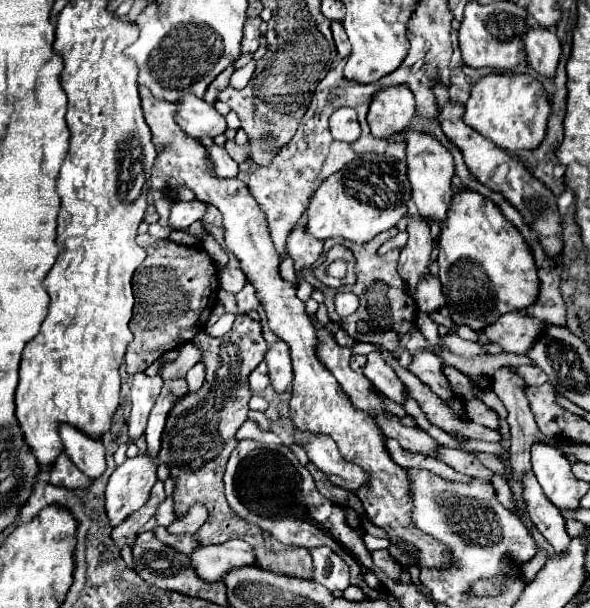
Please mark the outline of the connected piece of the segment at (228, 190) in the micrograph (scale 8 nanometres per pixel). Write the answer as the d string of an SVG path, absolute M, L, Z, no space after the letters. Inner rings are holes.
M140 86L140 100L142 100L142 112L144 120L152 130L152 142L156 146L156 162L152 168L152 190L162 190L166 194L172 194L180 184L194 190L196 198L206 204L214 204L224 218L224 242L228 250L240 260L240 268L246 274L248 282L256 288L256 296L260 298L260 304L268 316L270 330L288 344L292 366L294 366L294 384L292 384L292 398L290 398L290 418L292 426L300 432L310 434L326 434L330 436L344 458L348 462L356 462L358 466L364 466L368 474L372 476L372 482L368 484L368 490L362 490L358 498L364 504L368 520L372 520L376 526L384 528L390 546L388 552L404 566L416 566L416 568L450 568L452 556L446 544L438 542L430 534L418 530L412 524L412 494L410 494L410 474L396 466L386 450L386 438L382 430L372 422L372 418L364 418L360 410L348 402L348 396L344 390L340 390L340 384L336 378L328 372L328 368L320 362L316 348L318 348L318 336L314 330L312 320L306 314L306 306L296 296L296 288L290 282L284 282L280 276L280 254L272 246L272 240L268 238L266 218L258 210L256 200L248 194L248 186L234 178L234 180L220 180L214 176L210 162L206 160L206 148L194 140L188 138L180 126L174 122L176 104L158 100L150 94L146 86Z

